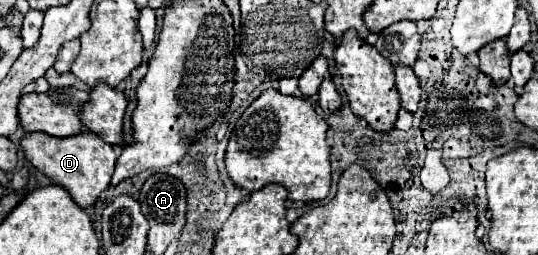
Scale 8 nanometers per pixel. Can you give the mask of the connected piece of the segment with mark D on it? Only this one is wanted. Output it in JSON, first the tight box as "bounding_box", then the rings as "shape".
{"bounding_box":[21,130,117,208],"shape":[[[83,130],[81,134],[69,136],[69,138],[55,138],[43,132],[31,132],[21,138],[21,148],[25,152],[25,158],[39,172],[49,176],[53,184],[65,188],[81,208],[95,204],[99,194],[109,186],[115,160],[117,160],[113,146],[105,144],[103,140],[99,140],[95,134],[87,130]]]}

